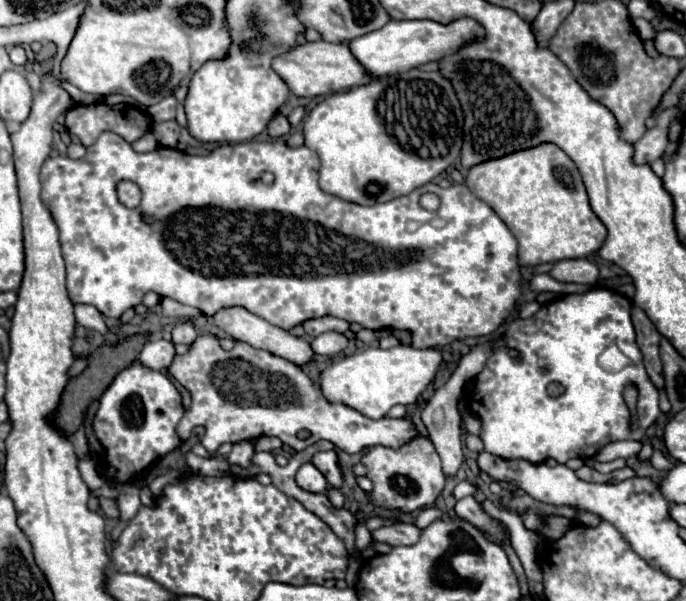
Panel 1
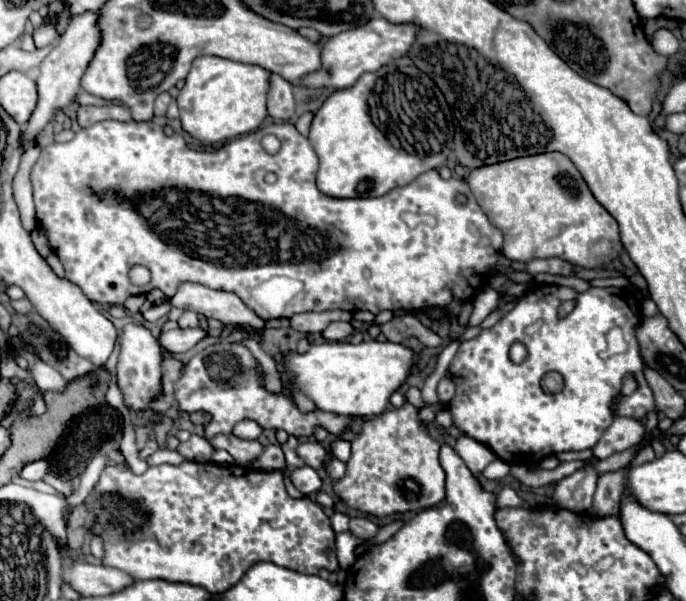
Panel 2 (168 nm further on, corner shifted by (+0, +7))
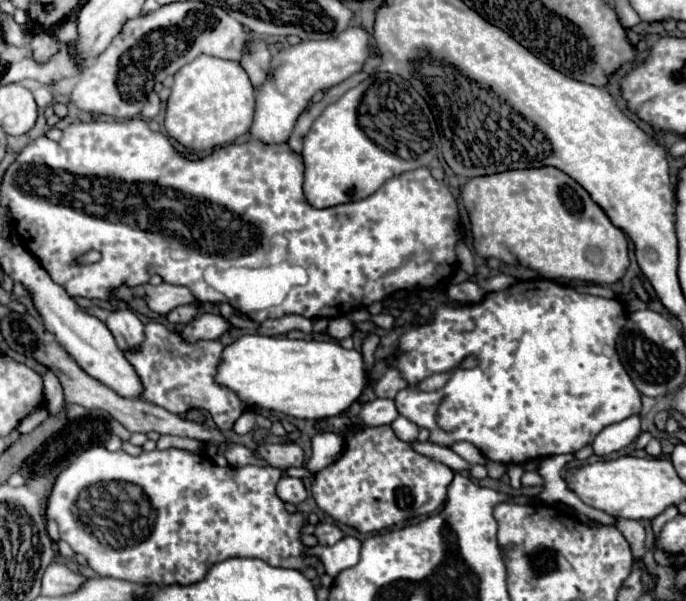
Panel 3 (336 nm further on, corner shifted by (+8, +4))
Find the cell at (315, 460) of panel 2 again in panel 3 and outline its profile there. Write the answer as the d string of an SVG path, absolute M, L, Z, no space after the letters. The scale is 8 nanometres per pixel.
M264 442L254 450L256 456L260 456L264 462L268 462L274 468L286 470L290 466L304 466L304 452L298 444L276 444L276 442Z

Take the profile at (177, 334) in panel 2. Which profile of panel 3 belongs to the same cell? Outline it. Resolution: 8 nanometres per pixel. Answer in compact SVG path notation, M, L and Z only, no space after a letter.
M200 314L200 316L196 316L196 320L188 322L180 334L188 342L218 340L230 328L232 328L232 324L226 318L222 318L220 314Z

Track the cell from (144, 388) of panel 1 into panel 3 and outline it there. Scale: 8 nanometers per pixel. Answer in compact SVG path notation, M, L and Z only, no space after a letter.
M124 308L124 310L114 310L110 312L110 316L106 318L106 326L112 332L112 336L116 338L120 350L130 350L142 344L144 340L144 324L140 322L140 318Z

